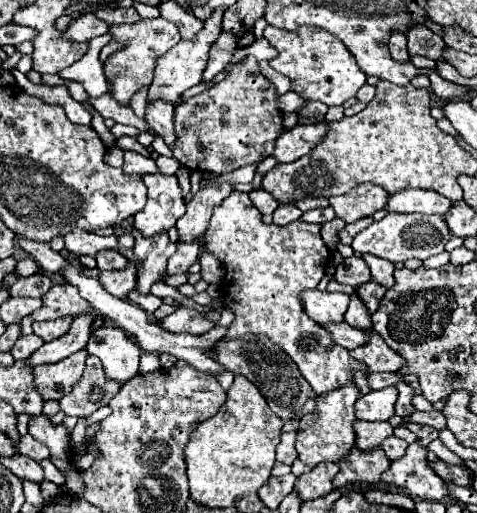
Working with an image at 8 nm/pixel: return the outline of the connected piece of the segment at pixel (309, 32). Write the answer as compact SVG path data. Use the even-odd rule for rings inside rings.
M266 26L264 38L278 50L278 58L274 58L270 66L276 72L288 76L292 82L290 90L306 100L320 100L328 106L344 104L356 96L362 84L366 84L366 74L358 68L354 56L346 50L346 46L336 36L318 26L300 26L296 32Z

